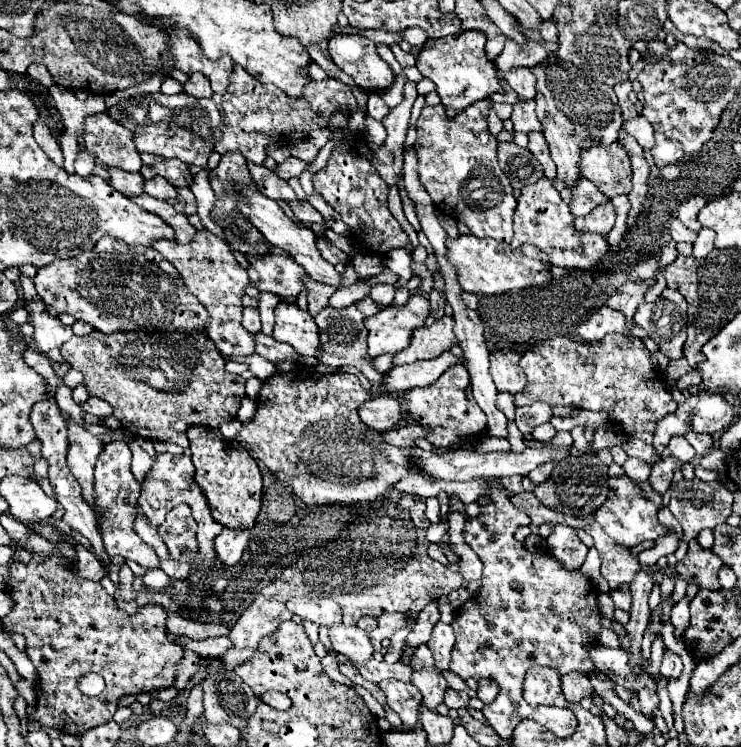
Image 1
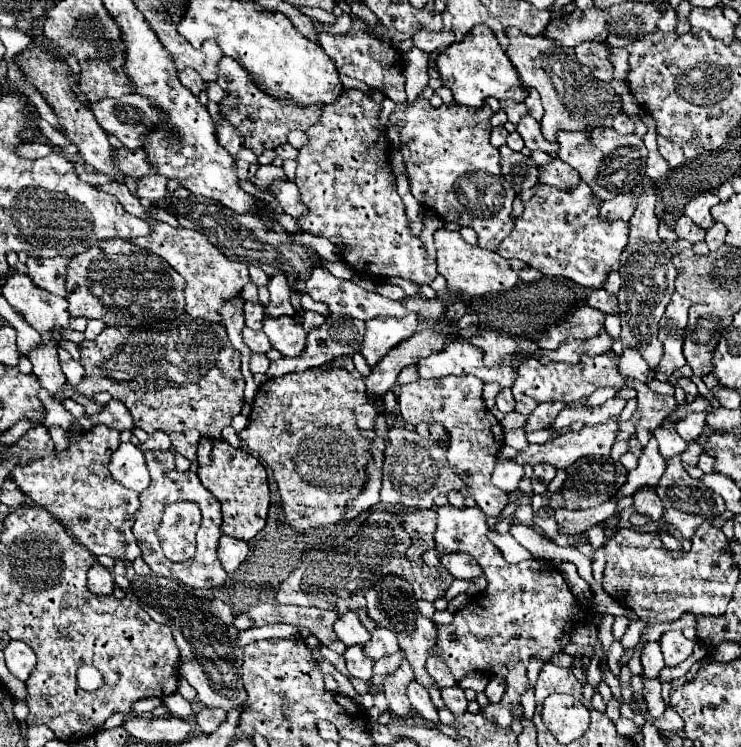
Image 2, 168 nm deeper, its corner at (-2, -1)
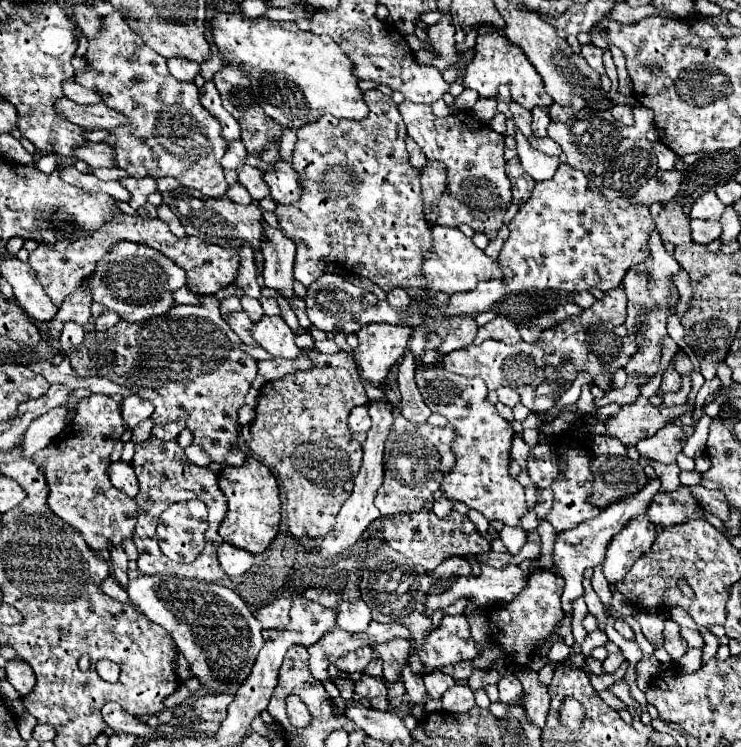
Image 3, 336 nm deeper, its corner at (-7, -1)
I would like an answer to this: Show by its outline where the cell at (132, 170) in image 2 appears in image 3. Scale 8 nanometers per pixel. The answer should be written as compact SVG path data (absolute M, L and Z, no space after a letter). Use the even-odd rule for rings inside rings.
M89 143L89 147L79 147L79 151L75 151L75 157L89 163L91 169L113 169L117 167L115 161L115 147L107 145L107 143Z

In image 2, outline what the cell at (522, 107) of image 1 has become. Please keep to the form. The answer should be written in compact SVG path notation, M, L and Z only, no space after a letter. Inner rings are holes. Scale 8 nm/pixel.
M512 99L504 101L504 103L502 103L502 107L504 107L506 115L508 115L508 121L510 121L510 123L514 123L514 125L522 119L522 115L526 115L526 113L528 113L528 109L526 109L526 105L524 105L524 103L516 103L516 101L512 101Z

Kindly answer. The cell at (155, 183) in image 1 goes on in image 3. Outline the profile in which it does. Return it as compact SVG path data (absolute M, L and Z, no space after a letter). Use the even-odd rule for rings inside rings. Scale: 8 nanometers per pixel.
M127 177L127 179L123 179L123 187L131 193L131 203L129 205L133 209L139 209L147 201L147 197L157 191L157 181L151 179L151 177L143 177L143 179Z

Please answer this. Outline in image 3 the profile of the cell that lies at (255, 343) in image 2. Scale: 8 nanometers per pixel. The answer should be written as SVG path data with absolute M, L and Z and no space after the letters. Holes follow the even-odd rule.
M241 311L241 313L233 313L229 317L229 325L233 327L233 331L241 337L241 341L245 345L257 345L257 341L251 337L251 329L253 329L253 321Z

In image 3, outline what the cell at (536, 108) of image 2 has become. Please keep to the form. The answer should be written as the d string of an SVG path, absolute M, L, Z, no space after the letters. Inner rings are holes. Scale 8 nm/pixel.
M533 107L531 113L533 113L533 135L535 137L545 137L547 135L547 127L551 123L547 111L541 109L541 107Z

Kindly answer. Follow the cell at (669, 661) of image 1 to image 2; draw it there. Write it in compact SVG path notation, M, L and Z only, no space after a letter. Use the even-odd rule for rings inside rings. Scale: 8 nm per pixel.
M668 631L660 639L664 661L668 667L676 667L682 661L686 661L692 653L694 643L682 635L682 631Z

